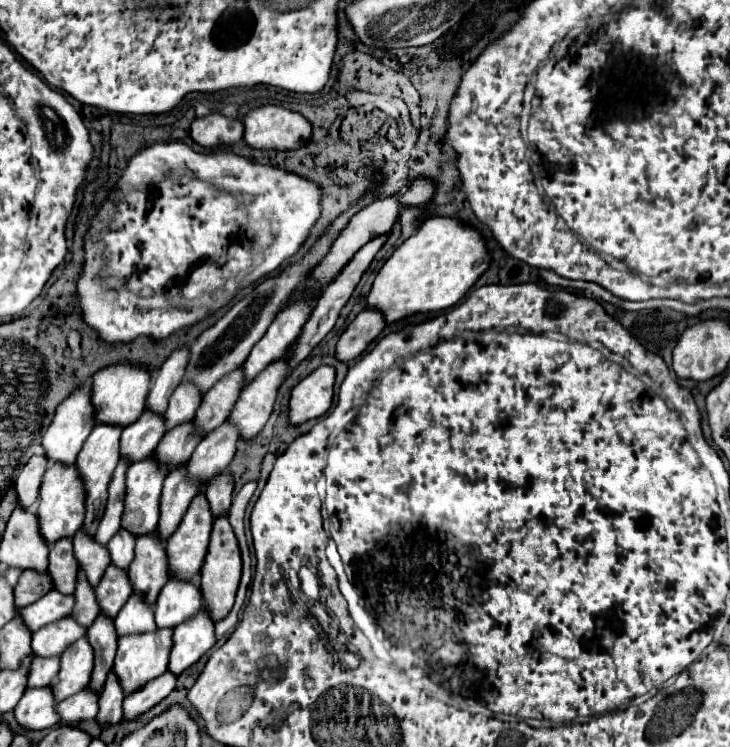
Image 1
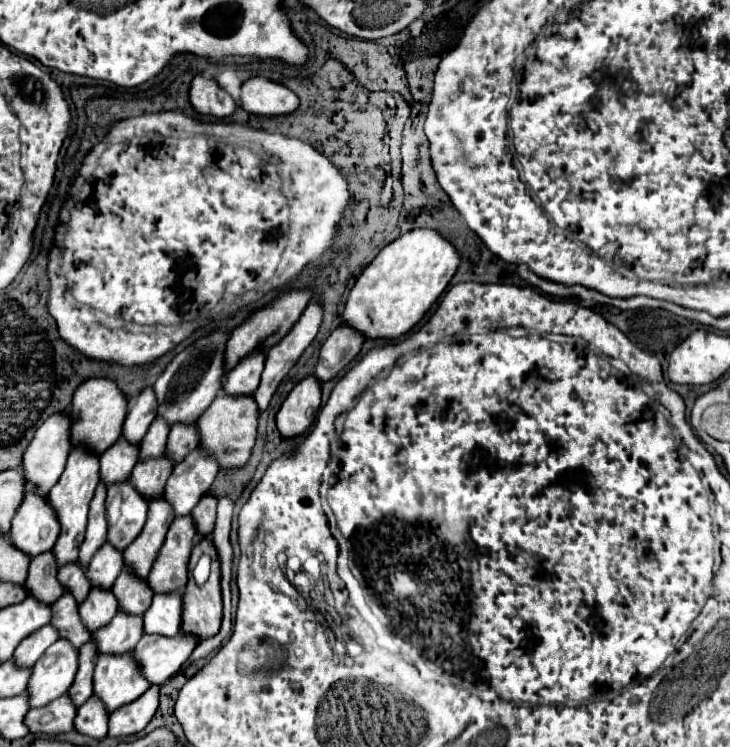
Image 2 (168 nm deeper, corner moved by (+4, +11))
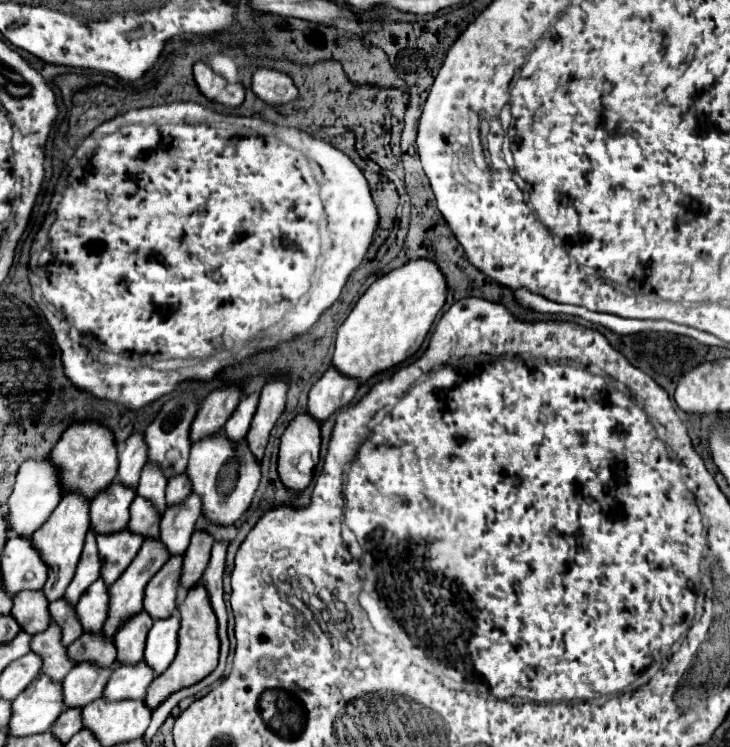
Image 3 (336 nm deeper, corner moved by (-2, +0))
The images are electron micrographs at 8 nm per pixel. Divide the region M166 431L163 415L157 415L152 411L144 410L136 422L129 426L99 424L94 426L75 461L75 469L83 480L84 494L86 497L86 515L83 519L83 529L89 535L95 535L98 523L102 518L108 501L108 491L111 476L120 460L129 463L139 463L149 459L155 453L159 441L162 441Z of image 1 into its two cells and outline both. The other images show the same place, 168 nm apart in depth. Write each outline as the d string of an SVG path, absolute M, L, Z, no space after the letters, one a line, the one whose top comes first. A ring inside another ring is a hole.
M144 410L136 422L123 427L119 437L120 460L139 463L155 453L166 431L163 415Z
M99 424L94 426L88 436L75 461L75 469L79 472L80 479L83 480L84 494L86 497L86 515L83 519L83 529L89 535L95 535L98 523L102 518L108 501L108 491L111 476L116 466L119 464L119 437L122 436L123 427L120 425Z

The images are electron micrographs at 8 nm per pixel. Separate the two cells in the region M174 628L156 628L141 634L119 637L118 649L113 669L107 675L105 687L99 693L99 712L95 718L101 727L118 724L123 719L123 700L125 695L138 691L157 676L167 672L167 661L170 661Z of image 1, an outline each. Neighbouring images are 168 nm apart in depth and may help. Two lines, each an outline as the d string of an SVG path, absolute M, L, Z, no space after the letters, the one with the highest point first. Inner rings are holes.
M157 627L153 631L119 637L113 670L125 695L138 691L150 680L167 672L167 661L170 661L171 647L174 644L173 635L174 628Z
M110 669L107 675L105 687L99 695L99 712L95 718L101 727L118 724L123 719L123 700L125 694L115 677L115 672Z

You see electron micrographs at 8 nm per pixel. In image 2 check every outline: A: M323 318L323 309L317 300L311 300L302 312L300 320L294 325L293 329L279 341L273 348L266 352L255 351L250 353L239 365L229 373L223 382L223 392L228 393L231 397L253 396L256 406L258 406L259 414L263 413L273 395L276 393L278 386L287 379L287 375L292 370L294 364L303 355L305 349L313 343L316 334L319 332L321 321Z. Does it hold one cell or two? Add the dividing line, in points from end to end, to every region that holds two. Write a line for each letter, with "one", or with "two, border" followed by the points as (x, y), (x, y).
A: two, border (265, 352), (263, 368), (253, 395)

